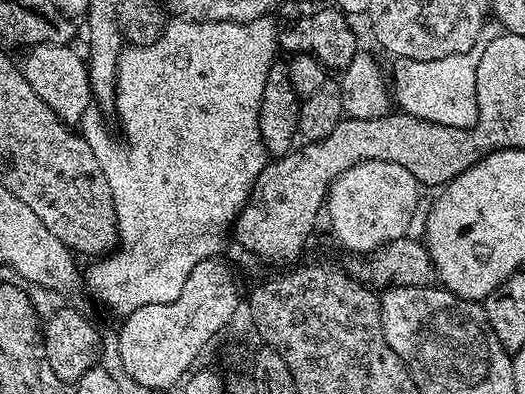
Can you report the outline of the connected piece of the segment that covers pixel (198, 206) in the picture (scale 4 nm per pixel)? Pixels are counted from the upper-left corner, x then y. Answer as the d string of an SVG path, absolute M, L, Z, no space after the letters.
M181 17L171 20L170 24L167 22L163 26L157 41L127 46L118 62L118 96L114 98L114 111L122 122L122 131L126 134L126 143L130 147L106 147L106 127L102 124L103 116L97 110L87 111L80 124L80 134L86 138L88 145L92 145L92 153L96 153L96 161L100 161L104 177L108 177L108 189L112 189L112 205L116 209L119 235L123 232L126 235L166 235L166 227L182 227L182 231L174 231L174 235L190 235L190 231L194 231L194 223L210 223L210 235L218 235L218 227L222 227L223 224L230 227L237 219L238 212L250 198L250 190L258 182L260 173L268 162L268 154L260 135L260 103L269 67L276 61L274 51L279 50L275 20L270 17L247 23L196 23L192 19Z

